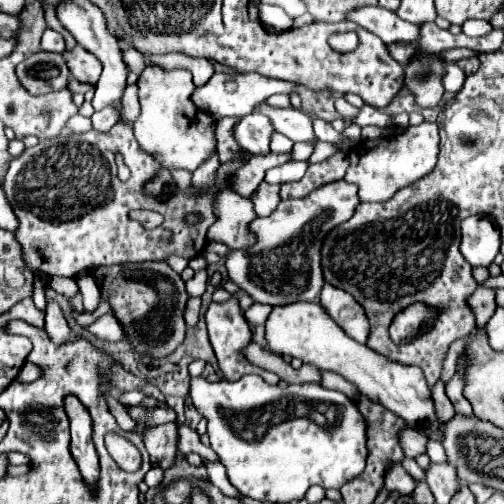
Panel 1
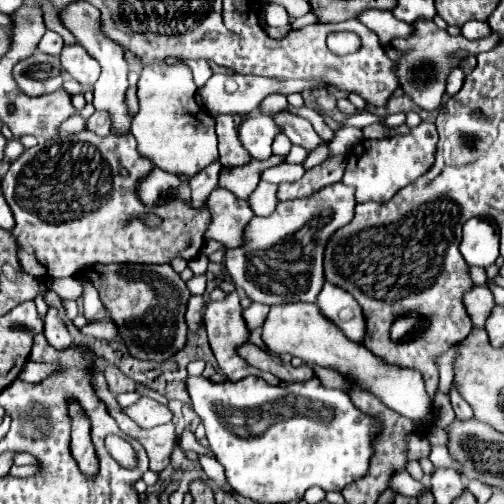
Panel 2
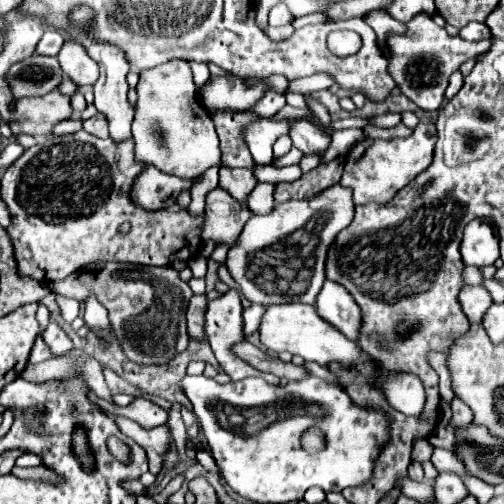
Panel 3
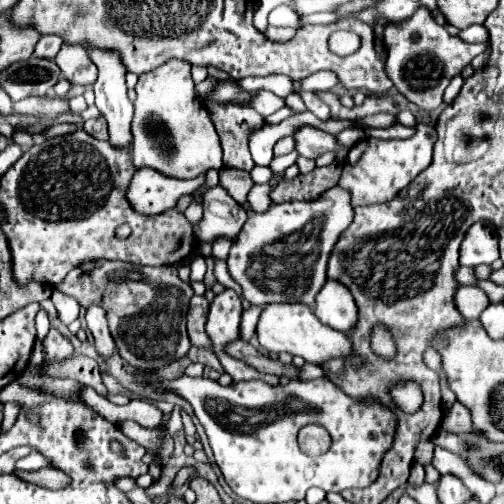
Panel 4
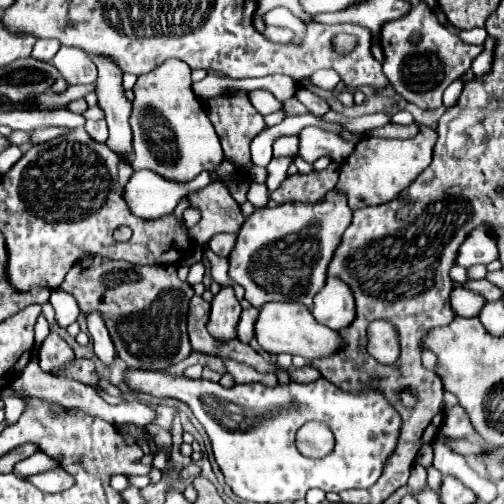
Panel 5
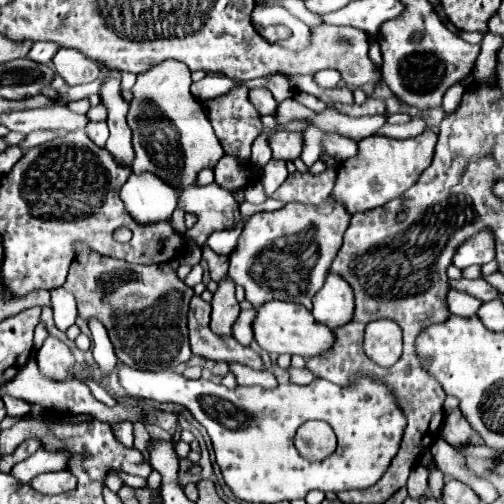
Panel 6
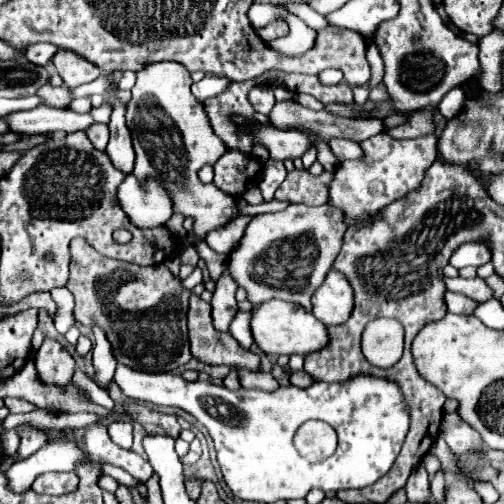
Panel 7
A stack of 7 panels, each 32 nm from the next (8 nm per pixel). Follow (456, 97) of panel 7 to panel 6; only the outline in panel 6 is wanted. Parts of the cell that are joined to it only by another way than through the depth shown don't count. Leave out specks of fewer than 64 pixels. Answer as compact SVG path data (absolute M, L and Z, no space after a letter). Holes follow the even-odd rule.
M461 83L454 84L444 94L442 108L445 114L453 112L460 104L465 87Z

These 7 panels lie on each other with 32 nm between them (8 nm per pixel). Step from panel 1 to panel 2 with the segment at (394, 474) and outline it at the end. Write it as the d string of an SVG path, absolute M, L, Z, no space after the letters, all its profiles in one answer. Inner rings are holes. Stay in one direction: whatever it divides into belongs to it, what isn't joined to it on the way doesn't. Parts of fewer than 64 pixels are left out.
M406 470L404 472L396 472L396 476L392 476L392 484L390 484L390 490L398 492L398 494L404 494L404 496L418 496L422 492L424 484L422 482L416 482Z

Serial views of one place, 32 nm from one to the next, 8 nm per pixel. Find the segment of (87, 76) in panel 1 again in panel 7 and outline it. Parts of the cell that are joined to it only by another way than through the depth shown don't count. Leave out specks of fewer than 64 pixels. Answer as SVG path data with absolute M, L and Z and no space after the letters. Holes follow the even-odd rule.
M58 50L56 56L52 58L52 64L68 88L76 88L100 76L100 68L96 68L90 60L76 56L76 52Z

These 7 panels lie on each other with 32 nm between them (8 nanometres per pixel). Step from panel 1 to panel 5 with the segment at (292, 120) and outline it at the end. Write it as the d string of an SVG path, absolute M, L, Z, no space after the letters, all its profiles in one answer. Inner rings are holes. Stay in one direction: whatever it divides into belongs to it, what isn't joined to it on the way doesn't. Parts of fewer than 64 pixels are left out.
M316 126L304 128L300 134L300 156L306 162L316 162L320 156L330 154L334 158L334 162L342 164L354 150L352 142L344 142L340 140L338 134L332 132L324 132Z

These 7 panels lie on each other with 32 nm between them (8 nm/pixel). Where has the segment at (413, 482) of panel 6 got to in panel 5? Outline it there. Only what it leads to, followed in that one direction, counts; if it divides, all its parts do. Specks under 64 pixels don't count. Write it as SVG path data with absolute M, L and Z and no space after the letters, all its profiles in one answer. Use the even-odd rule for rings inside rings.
M414 464L410 480L408 480L408 488L416 492L418 488L424 488L424 484L426 484L426 468L420 464Z

